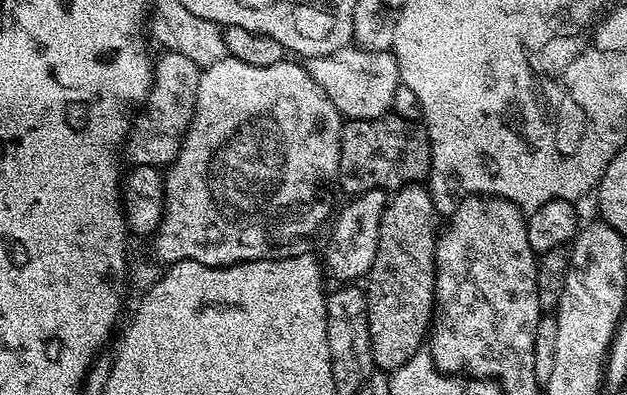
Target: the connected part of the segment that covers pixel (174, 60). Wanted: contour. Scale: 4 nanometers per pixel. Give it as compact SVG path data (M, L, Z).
M172 50L162 55L164 58L154 63L155 79L147 93L147 101L142 107L143 115L136 117L133 129L127 136L125 154L132 158L135 166L158 166L166 168L179 154L183 138L195 115L197 104L197 84L201 68L193 60Z

